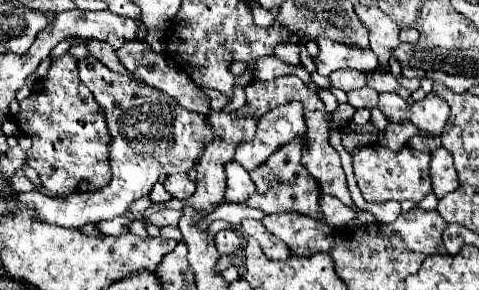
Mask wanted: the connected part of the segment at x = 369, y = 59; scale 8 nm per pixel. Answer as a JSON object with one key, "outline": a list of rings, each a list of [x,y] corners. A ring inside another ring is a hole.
{"outline":[[[316,39],[318,55],[314,59],[316,71],[328,77],[336,69],[376,71],[378,57],[370,49],[360,49],[354,43],[342,43],[332,39]]]}

